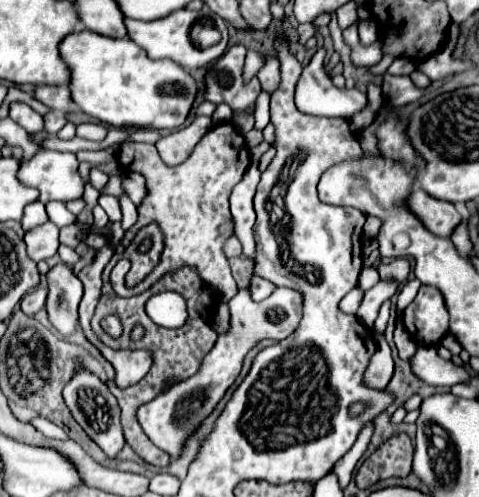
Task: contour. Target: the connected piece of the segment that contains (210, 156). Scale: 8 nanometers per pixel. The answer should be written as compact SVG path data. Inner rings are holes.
M225 122L213 126L195 146L191 156L179 166L167 166L153 144L125 142L119 148L119 164L127 172L139 172L145 178L147 196L137 206L139 218L133 230L127 230L121 238L121 246L127 247L137 230L149 222L157 222L163 230L165 248L153 272L133 288L125 286L125 274L131 268L129 260L119 260L111 272L111 286L120 297L138 295L159 282L163 276L173 274L181 266L193 266L199 276L223 296L223 302L237 294L237 284L231 276L227 258L223 254L223 242L233 234L233 218L229 212L229 196L233 186L243 178L251 164L249 150L243 134L235 124Z

